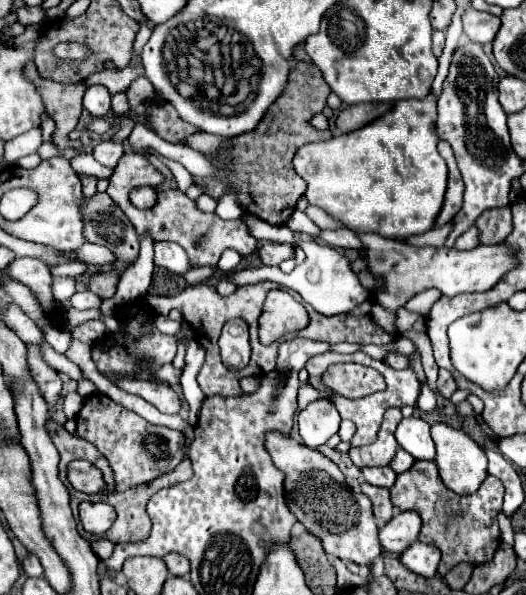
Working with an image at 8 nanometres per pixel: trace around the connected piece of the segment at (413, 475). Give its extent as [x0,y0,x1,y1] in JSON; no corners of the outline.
[391,460,505,578]

